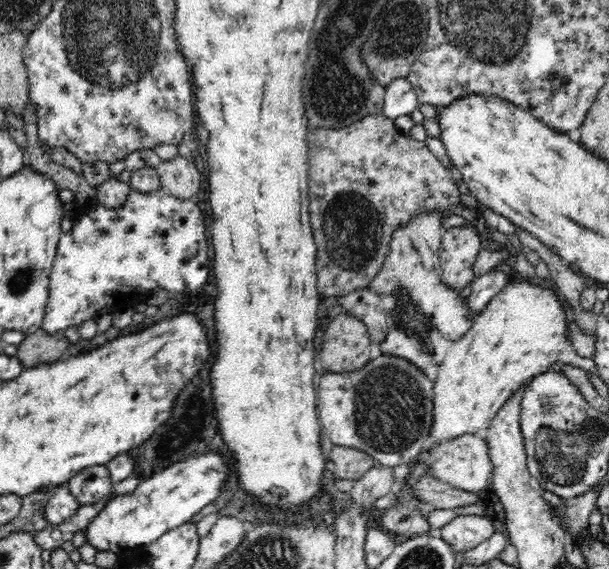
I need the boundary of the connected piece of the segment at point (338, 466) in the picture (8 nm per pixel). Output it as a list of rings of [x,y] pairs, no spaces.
[[[332,446],[329,455],[333,475],[340,479],[360,479],[374,465],[374,459],[367,453],[344,446]]]

